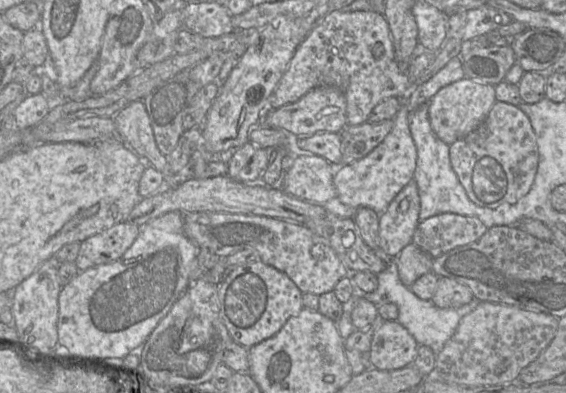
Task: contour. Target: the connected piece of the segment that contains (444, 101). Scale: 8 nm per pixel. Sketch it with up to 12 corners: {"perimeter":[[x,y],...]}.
{"perimeter":[[463,78],[428,103],[435,135],[451,145],[485,120],[495,87]]}

